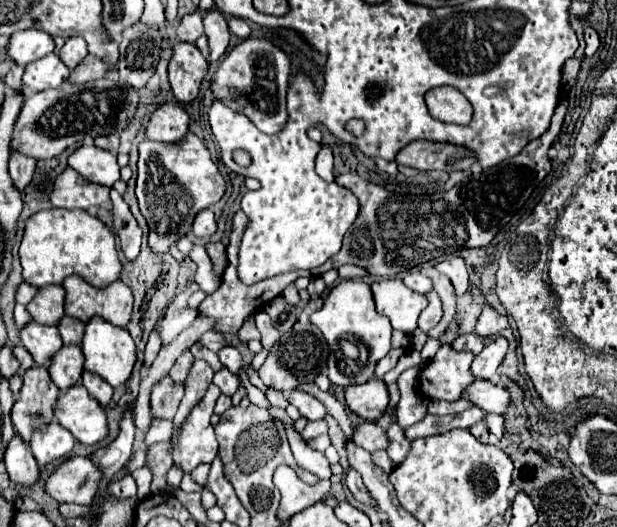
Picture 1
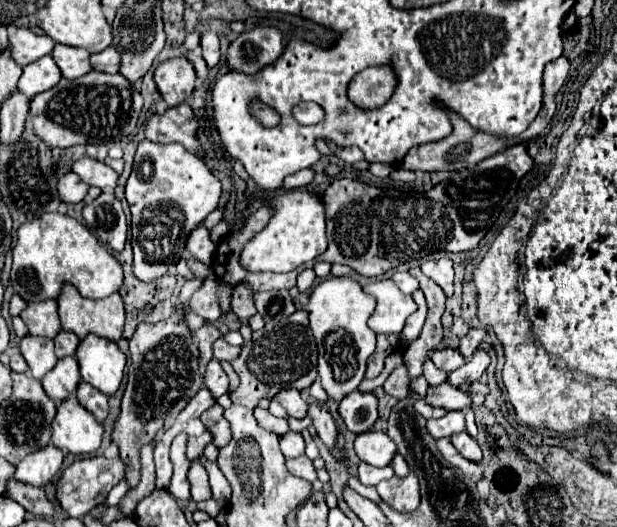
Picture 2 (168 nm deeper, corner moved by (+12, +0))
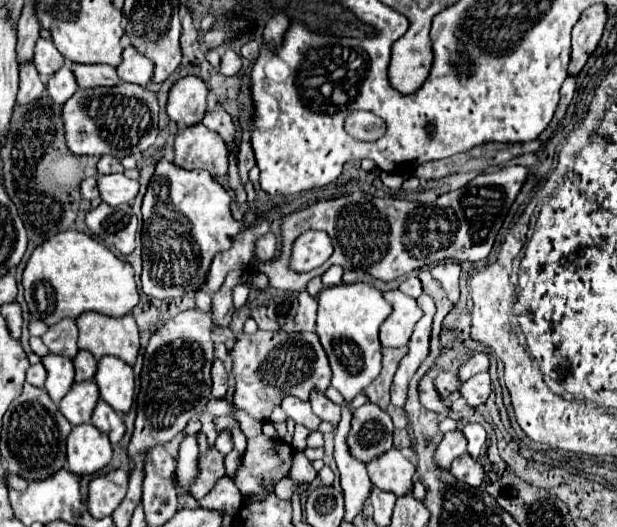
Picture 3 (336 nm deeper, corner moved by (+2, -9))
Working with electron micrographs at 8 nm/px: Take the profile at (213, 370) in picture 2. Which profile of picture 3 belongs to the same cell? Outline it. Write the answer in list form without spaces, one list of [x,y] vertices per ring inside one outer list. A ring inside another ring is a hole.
[[[214,359],[212,363],[212,395],[224,397],[228,389],[228,371],[220,359]]]

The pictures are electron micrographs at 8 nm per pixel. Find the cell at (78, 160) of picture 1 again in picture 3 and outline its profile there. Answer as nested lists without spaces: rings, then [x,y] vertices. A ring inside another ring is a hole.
[[[100,175],[98,177],[98,189],[100,199],[108,205],[122,205],[132,203],[138,193],[138,181],[128,179],[126,175]]]

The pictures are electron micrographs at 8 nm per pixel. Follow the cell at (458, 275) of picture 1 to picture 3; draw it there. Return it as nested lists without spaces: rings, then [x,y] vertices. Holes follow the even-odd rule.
[[[444,261],[444,263],[438,263],[436,267],[430,269],[432,277],[438,279],[444,287],[444,291],[448,293],[450,301],[456,303],[458,297],[460,297],[460,287],[458,287],[458,277],[460,277],[460,265],[454,263],[454,261]]]

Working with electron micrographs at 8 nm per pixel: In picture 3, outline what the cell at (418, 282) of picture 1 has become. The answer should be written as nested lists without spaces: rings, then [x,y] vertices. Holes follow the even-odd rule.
[[[410,275],[408,279],[404,279],[398,289],[400,289],[402,293],[414,297],[414,299],[416,299],[418,295],[422,295],[422,283],[420,283],[420,279],[418,279],[416,275]]]

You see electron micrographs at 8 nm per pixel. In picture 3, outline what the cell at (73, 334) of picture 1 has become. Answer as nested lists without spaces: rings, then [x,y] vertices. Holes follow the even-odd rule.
[[[80,351],[78,357],[74,357],[74,367],[76,367],[76,383],[82,383],[82,381],[90,381],[90,379],[94,379],[98,361],[94,359],[92,353]]]

